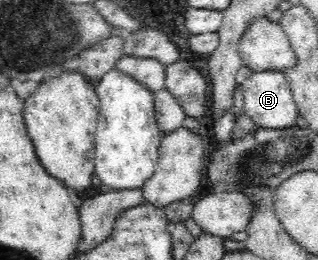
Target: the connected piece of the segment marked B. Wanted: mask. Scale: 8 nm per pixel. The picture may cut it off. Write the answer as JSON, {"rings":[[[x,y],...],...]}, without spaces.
{"rings":[[[283,72],[253,73],[242,86],[245,114],[258,127],[285,129],[295,125],[299,113]]]}

